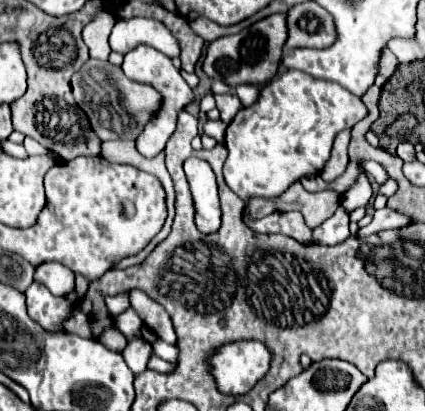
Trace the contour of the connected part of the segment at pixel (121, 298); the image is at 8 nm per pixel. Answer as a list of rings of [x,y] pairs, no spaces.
[[[105,295],[105,305],[107,305],[109,313],[113,317],[117,317],[117,315],[121,315],[129,307],[129,299],[127,299],[127,295],[117,295],[117,297]]]

